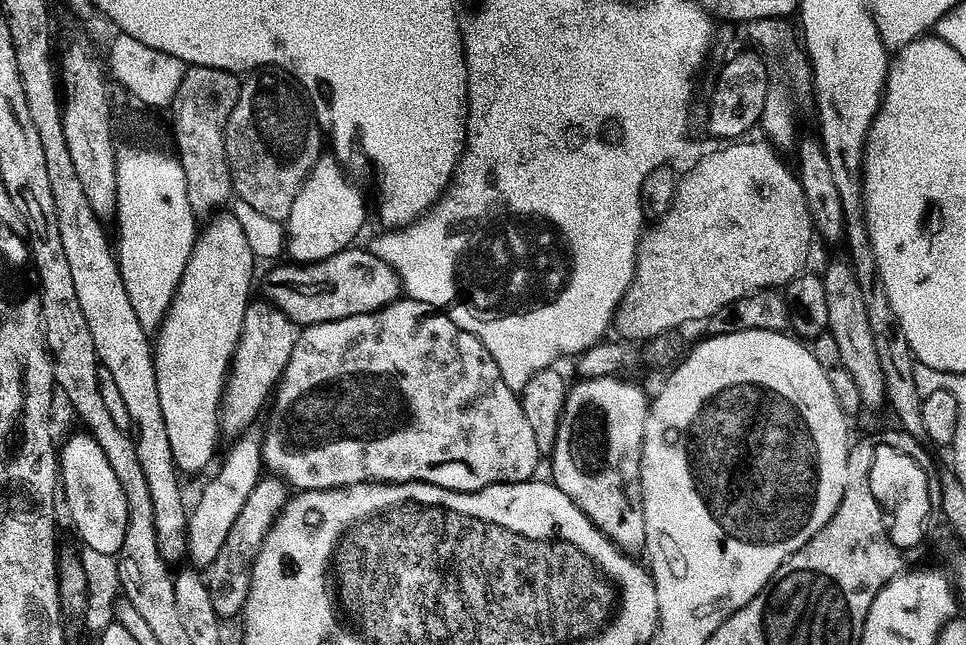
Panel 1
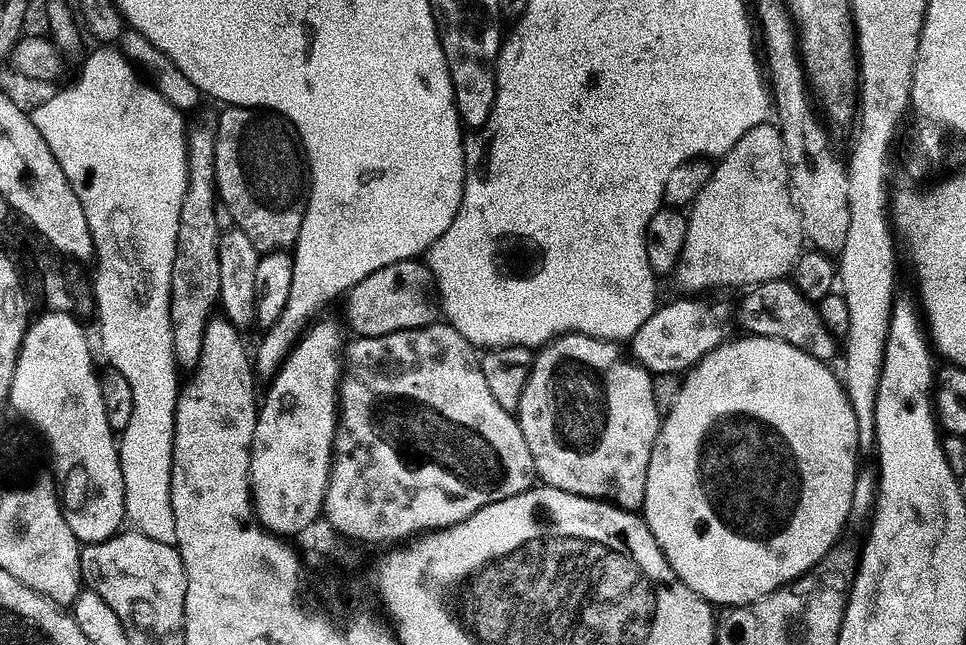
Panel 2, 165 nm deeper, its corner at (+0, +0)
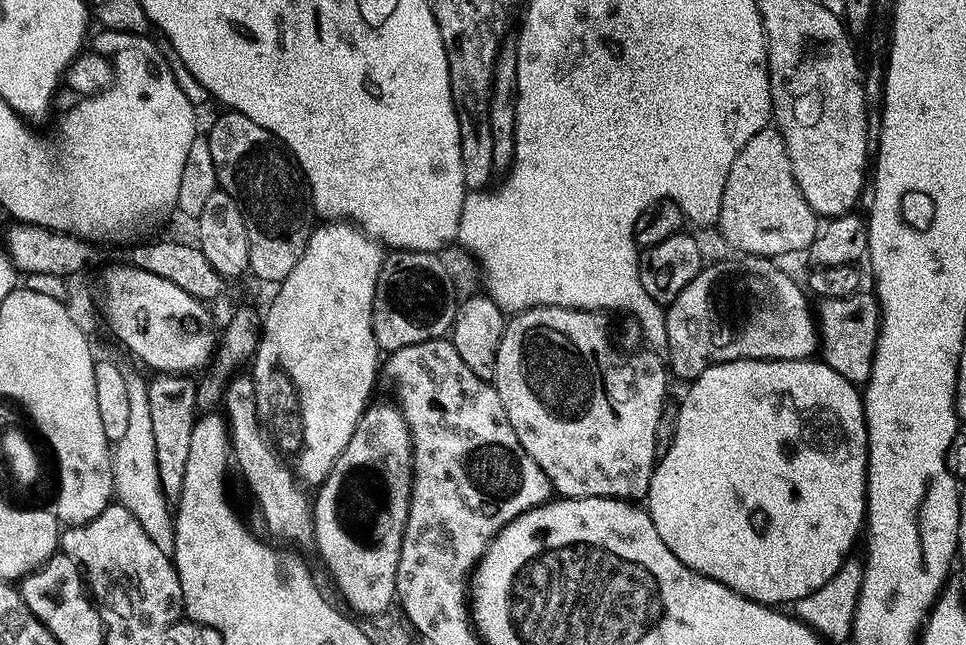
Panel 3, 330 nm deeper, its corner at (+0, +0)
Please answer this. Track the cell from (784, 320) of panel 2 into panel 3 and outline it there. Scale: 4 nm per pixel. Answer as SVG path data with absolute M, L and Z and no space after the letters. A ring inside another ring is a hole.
M861 290L855 296L846 296L843 300L824 298L819 304L818 331L823 363L842 374L846 382L857 386L867 385L868 379L872 377L876 343L880 337L880 301L871 291Z

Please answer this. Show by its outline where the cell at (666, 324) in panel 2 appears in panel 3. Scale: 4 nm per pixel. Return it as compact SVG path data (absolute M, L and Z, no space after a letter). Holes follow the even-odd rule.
M741 255L736 259L740 260L724 260L721 264L709 263L704 271L698 274L698 278L694 278L694 282L690 282L690 286L686 286L686 290L682 290L682 294L679 298L667 309L668 347L666 349L666 360L670 365L671 375L675 377L675 379L677 376L680 380L695 382L706 370L717 368L719 364L729 364L735 360L810 360L817 355L818 349L820 348L820 334L813 305L812 308L808 305L808 300L810 301L809 293L805 291L801 285L800 289L799 286L776 265L779 263L773 262L771 259L763 256L745 255Z

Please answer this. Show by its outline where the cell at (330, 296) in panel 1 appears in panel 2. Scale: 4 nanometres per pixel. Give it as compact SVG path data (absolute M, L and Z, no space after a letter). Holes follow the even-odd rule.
M419 259L403 260L394 266L370 274L366 282L358 282L346 297L348 322L360 338L382 338L402 330L428 328L442 316L440 287L432 269Z

